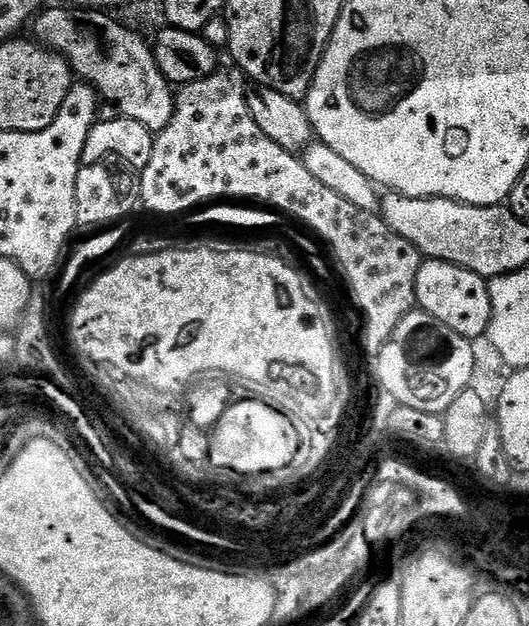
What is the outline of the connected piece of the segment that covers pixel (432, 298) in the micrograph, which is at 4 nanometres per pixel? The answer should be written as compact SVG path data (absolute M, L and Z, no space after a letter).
M440 259L423 261L420 272L416 272L416 306L428 316L436 316L452 332L460 332L460 336L471 340L485 339L490 329L492 300L487 279L454 263Z

